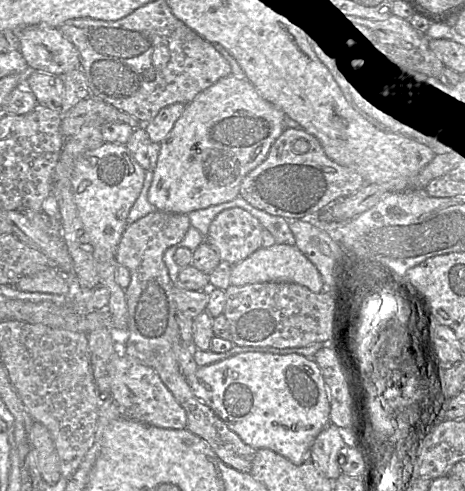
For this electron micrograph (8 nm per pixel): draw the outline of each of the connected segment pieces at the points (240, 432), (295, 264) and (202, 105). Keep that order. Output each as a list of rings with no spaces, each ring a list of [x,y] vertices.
[[[261,352],[239,353],[213,364],[198,367],[197,371],[186,379],[194,395],[209,408],[211,408],[211,410],[227,425],[227,427],[235,432],[244,443],[248,444],[255,450],[261,448],[273,450],[274,452],[290,460],[295,465],[300,465],[309,460],[309,452],[316,437],[327,425],[330,424],[330,403],[328,398],[328,390],[321,370],[313,359],[306,358],[299,354],[292,353],[287,355],[277,355]]]
[[[275,244],[270,248],[260,248],[248,258],[232,266],[230,284],[244,286],[264,282],[291,282],[307,287],[314,293],[323,292],[324,282],[314,264],[296,247]]]
[[[232,74],[220,79],[218,82],[198,94],[189,104],[186,105],[182,115],[176,121],[172,130],[159,143],[160,152],[156,167],[153,171],[153,180],[148,191],[149,203],[154,206],[155,211],[187,215],[193,211],[206,209],[210,206],[226,203],[237,198],[244,177],[266,159],[272,145],[284,131],[284,118],[285,114],[265,100],[247,79],[238,79]]]

